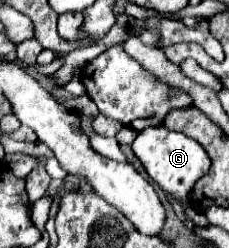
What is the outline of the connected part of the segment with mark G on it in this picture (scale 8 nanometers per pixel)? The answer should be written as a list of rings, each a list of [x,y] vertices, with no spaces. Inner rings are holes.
[[[164,125],[146,127],[144,131],[138,131],[138,135],[132,143],[132,151],[140,159],[140,163],[148,171],[148,175],[162,187],[162,191],[166,191],[168,195],[182,199],[182,201],[190,201],[190,193],[192,193],[196,181],[202,179],[210,171],[210,165],[212,165],[208,153],[202,149],[202,145],[198,141],[186,137],[184,133],[170,131]]]

